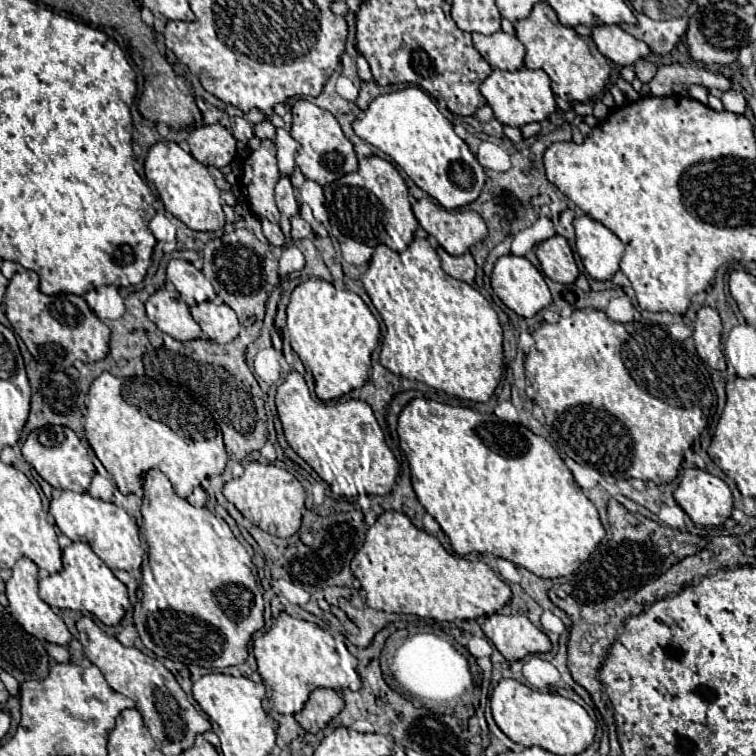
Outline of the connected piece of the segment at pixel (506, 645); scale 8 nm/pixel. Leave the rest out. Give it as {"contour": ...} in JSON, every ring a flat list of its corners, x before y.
{"contour":[[491,615,483,623,483,633,507,661,519,661,531,653,547,653,549,637,525,615]]}

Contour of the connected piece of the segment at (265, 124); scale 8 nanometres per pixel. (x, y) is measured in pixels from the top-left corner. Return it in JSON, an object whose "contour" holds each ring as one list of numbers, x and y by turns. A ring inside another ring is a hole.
{"contour":[[269,119,253,125,253,131,255,131,255,135,257,135,259,139,275,139,275,127,271,125]]}

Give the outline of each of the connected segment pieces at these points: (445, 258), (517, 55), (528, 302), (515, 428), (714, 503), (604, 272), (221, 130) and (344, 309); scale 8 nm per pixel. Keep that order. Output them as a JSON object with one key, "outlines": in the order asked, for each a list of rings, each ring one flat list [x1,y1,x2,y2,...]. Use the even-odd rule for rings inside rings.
{"outlines":[[[437,247,437,253,441,257,445,273,449,273,453,279,459,279,459,281,465,281,465,283,473,283,473,279,475,279,475,261,473,261,471,253,453,257,443,247]],[[497,31,493,35,473,33,473,43,493,69,517,71,523,67,525,47,515,35,507,35,503,31]],[[499,257,491,273,491,287,521,317,533,317,551,305,551,293,543,275,525,257]],[[413,399,399,415,399,445,405,451,405,457,409,461,411,467,411,483,413,489,419,497,419,503,425,507,425,511,429,515,435,517,435,521,441,525,441,529,445,531,445,535,451,541,451,547,457,555,467,555,467,553,491,553,495,557,503,557,519,567,525,567,527,571,531,571,537,577,543,579,555,579,555,577,563,577,563,575,571,575,581,563,585,563,589,559,589,555,597,549,597,545,601,543,601,539,605,537,605,529,601,525,599,513,595,509,595,505,587,499,585,493,581,493,581,487,575,483,573,473,569,471,569,467,565,465,565,461,559,457,559,453,547,443,545,437,535,435,533,431,529,431,523,425,515,425,515,423,507,423,501,421,495,415,489,413,479,413,475,409,469,407,451,407,445,403,437,403,431,399]],[[685,469,673,495,679,507,705,527,725,523,733,511,733,495,727,483,701,469]],[[589,215,575,217,573,229,577,237,575,249,585,271,599,281,611,279,619,269,619,261,623,255,623,243,619,241,619,237]],[[203,125,191,131,187,139,191,155,205,167,225,167,237,155,237,141,223,125]],[[315,277,297,285,291,293,291,301,287,307,287,329,291,333,293,351,301,357,303,365,307,365,313,371,315,393,321,401,333,401,353,389,361,389,369,379,371,353,379,343,381,327,375,315,369,311,369,307,363,303,363,299,357,293,335,289,329,281]]]}

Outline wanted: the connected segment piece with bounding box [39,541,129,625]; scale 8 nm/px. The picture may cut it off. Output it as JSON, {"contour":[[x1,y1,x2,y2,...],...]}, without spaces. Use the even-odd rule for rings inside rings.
{"contour":[[77,541,63,549,63,571,39,579,39,595,45,603,57,609,89,611,105,625,119,625,129,609,127,587,113,575,113,571,91,551,89,545]]}

